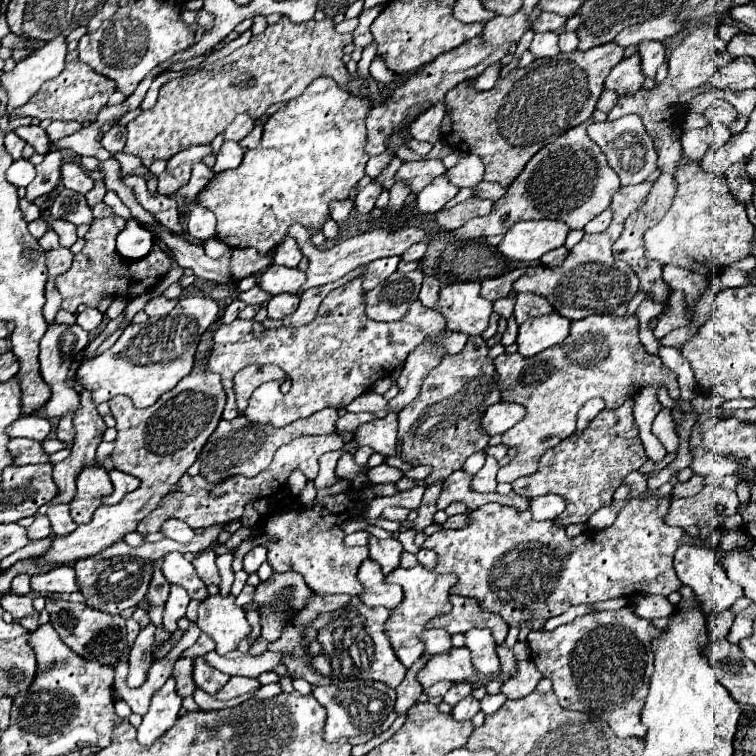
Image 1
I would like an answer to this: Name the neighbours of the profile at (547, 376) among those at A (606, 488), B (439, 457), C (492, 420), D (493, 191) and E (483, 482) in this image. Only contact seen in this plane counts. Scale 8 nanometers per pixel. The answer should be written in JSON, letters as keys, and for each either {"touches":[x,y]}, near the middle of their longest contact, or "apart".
{"A":{"touches":[539,457]},"B":{"touches":[498,378]},"C":{"touches":[523,415]},"D":"apart","E":{"touches":[496,475]}}

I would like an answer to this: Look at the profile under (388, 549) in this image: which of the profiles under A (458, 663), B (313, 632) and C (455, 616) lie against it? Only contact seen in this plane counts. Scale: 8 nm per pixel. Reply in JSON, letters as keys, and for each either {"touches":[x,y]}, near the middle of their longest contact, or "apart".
{"A":"apart","B":"apart","C":"apart"}

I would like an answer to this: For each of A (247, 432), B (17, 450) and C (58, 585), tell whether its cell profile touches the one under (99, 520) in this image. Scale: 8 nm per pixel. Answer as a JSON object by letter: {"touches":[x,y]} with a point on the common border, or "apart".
{"A":{"touches":[209,438]},"B":"apart","C":{"touches":[61,565]}}

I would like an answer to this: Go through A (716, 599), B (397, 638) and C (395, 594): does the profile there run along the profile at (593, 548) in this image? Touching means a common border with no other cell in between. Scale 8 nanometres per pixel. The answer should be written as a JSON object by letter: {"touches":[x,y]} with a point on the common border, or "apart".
{"A":{"touches":[675,553]},"B":{"touches":[448,572]},"C":"apart"}

